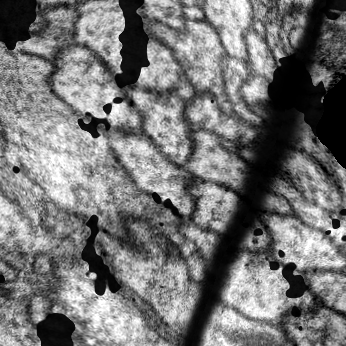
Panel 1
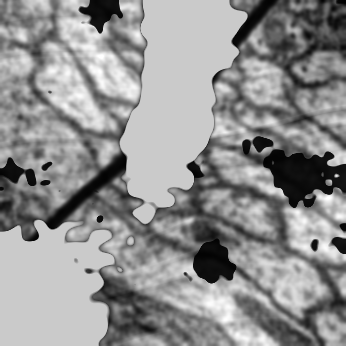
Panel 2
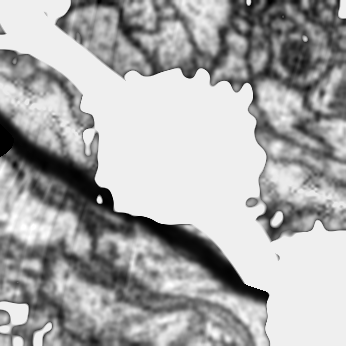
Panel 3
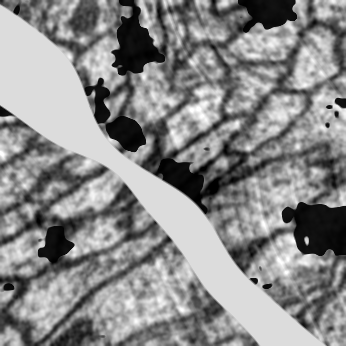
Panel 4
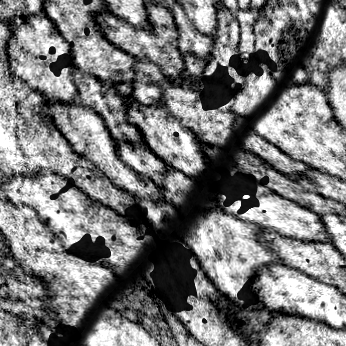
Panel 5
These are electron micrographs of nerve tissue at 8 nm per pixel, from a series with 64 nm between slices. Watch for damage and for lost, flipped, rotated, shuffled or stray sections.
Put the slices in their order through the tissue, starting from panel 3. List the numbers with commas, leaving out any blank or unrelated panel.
3, 1, 2, 4, 5

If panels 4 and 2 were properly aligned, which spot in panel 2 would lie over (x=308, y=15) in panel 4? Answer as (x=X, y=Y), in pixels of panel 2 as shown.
(x=53, y=23)

